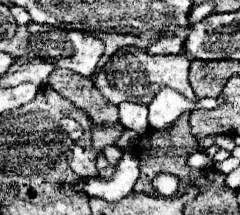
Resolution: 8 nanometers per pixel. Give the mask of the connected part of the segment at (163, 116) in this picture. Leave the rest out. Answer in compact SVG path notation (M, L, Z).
M162 86L158 90L158 94L152 98L152 102L148 104L148 124L150 130L168 130L172 126L172 122L186 110L196 110L198 104L208 104L208 110L216 108L218 102L216 98L196 98L196 100L188 100L184 98L180 92L176 92L170 86Z

